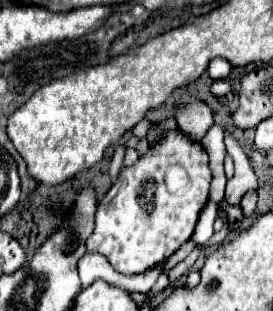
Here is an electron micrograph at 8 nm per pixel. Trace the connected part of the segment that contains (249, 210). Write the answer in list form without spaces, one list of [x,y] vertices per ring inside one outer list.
[[[247,192],[241,200],[241,208],[243,208],[243,214],[245,216],[251,216],[254,214],[257,205],[257,194],[255,192]]]

